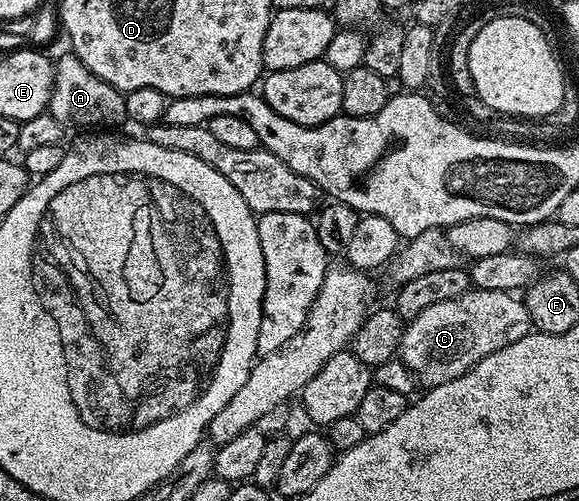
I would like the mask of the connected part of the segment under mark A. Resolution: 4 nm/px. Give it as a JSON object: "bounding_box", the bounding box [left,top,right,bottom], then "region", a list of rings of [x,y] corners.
{"bounding_box":[47,52,128,132],"region":[[[65,52],[54,62],[54,88],[50,92],[47,113],[54,116],[65,128],[77,126],[80,132],[88,132],[93,128],[120,128],[116,126],[125,125],[128,113],[126,112],[126,100],[124,94],[106,80],[94,76],[82,60],[71,52]]]}

